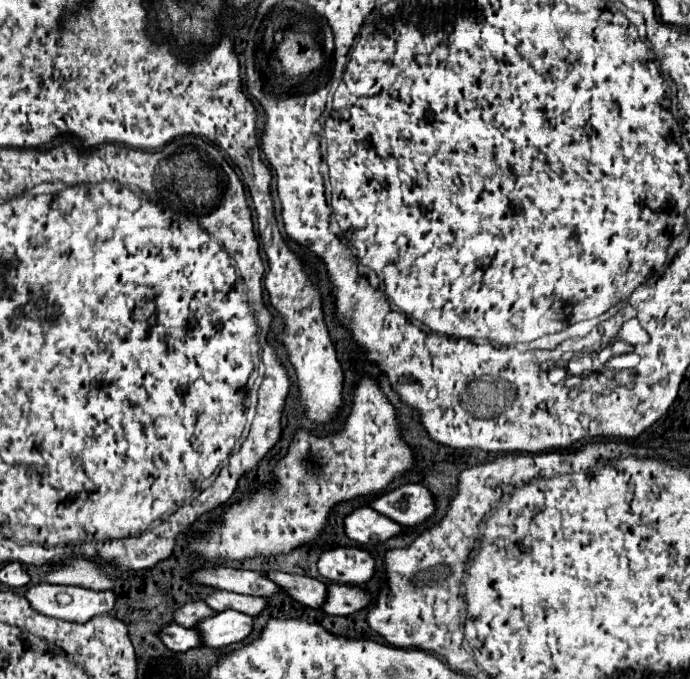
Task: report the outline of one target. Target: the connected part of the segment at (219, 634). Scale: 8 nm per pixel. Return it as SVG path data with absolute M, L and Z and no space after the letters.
M224 610L200 620L196 630L202 638L202 646L222 648L242 642L252 632L252 616L244 616L236 610Z

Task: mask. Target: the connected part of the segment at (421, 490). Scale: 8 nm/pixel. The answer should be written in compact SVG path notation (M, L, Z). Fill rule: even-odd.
M404 484L390 492L384 492L368 502L376 512L388 516L400 526L416 526L434 514L434 500L428 488L422 484Z

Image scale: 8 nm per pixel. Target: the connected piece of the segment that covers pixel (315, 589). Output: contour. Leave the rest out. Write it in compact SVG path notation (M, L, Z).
M268 572L266 574L276 586L282 588L284 594L288 594L292 600L310 606L320 608L324 604L324 590L326 586L320 580L298 576L298 574L286 574L286 572Z

